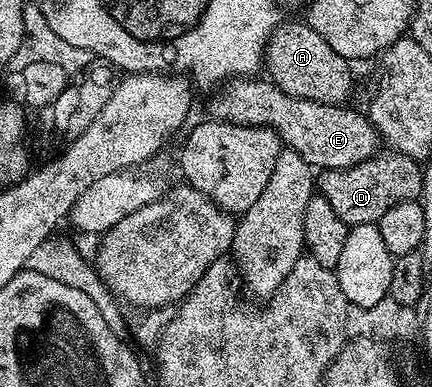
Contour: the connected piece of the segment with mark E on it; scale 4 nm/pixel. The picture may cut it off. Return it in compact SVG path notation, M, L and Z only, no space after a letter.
M235 78L226 95L218 95L211 101L209 114L225 123L272 129L289 150L300 153L315 169L351 167L379 150L379 133L363 112L361 115L347 105L297 99L284 93L275 83L258 78Z

